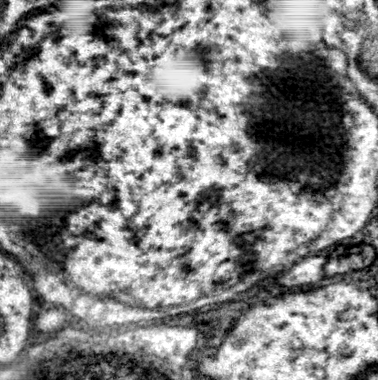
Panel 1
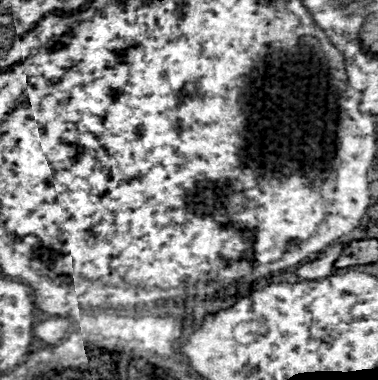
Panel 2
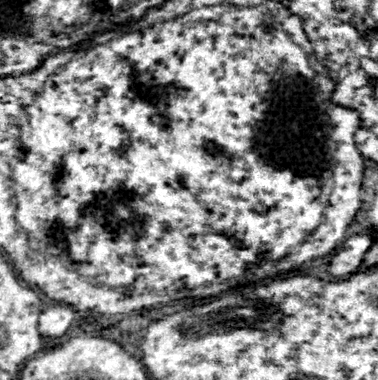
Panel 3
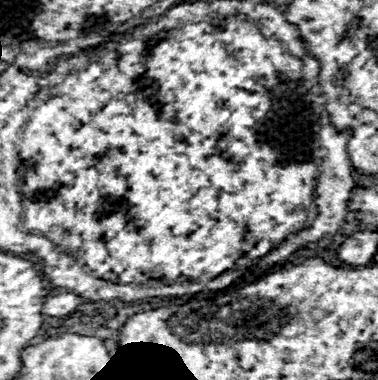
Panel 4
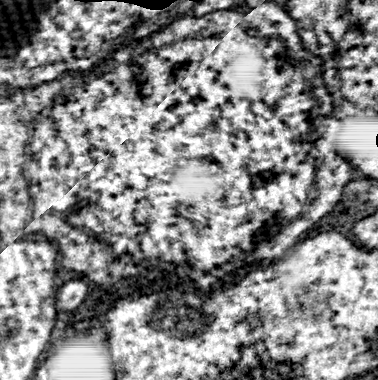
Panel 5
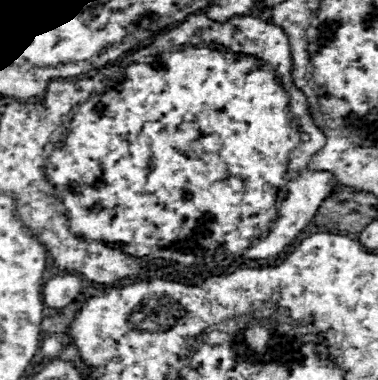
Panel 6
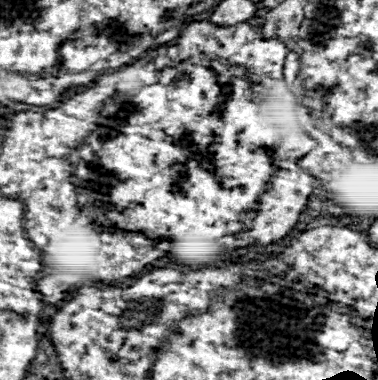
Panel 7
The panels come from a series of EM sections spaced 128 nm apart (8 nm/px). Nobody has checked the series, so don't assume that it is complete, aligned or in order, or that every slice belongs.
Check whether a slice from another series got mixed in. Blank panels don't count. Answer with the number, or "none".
none

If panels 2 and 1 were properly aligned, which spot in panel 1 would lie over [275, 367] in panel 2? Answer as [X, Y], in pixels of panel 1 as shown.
[268, 376]

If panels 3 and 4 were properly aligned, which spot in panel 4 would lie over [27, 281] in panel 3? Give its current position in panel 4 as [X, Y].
[26, 277]

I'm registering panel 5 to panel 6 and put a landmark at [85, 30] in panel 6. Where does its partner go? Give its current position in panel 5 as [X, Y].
[81, 41]

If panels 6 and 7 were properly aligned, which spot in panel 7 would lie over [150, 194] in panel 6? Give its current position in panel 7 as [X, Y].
[150, 194]

